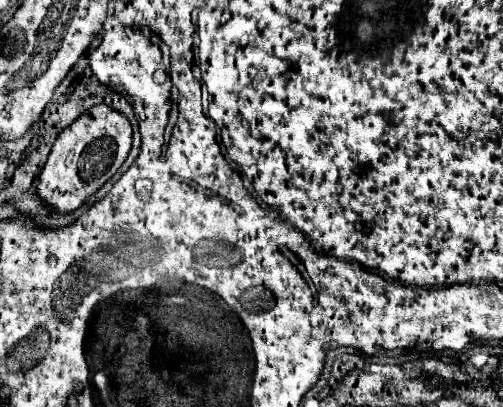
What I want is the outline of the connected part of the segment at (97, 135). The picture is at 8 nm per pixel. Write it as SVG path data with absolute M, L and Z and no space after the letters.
M104 104L94 106L88 114L90 118L84 118L82 114L64 132L60 132L38 176L38 198L44 200L46 206L60 216L76 212L88 196L100 190L122 166L132 146L132 126L128 118Z

